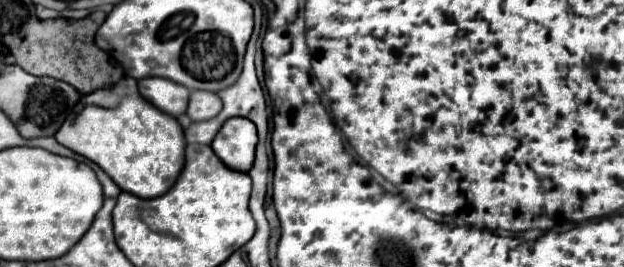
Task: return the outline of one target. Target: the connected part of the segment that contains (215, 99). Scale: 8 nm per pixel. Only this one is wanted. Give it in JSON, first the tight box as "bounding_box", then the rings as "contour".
{"bounding_box":[187,90,223,122],"contour":[[[195,90],[195,92],[191,92],[187,114],[195,122],[197,120],[211,120],[221,112],[221,108],[223,108],[223,102],[221,102],[221,98],[217,94]]]}

